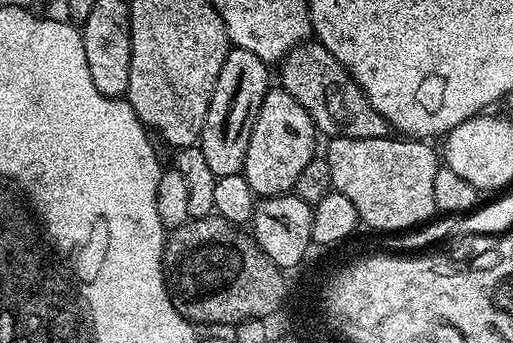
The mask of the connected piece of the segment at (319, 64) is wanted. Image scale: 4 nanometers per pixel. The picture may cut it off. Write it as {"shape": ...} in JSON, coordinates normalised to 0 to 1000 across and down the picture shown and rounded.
{"shape":[[[622,122],[583,128],[565,157],[544,178],[544,254],[558,259],[581,297],[589,297],[589,321],[604,332],[618,388],[626,399],[645,402],[673,397],[674,402],[745,402],[758,394],[760,376],[752,344],[737,332],[717,306],[713,274],[686,233],[676,210]]]}

